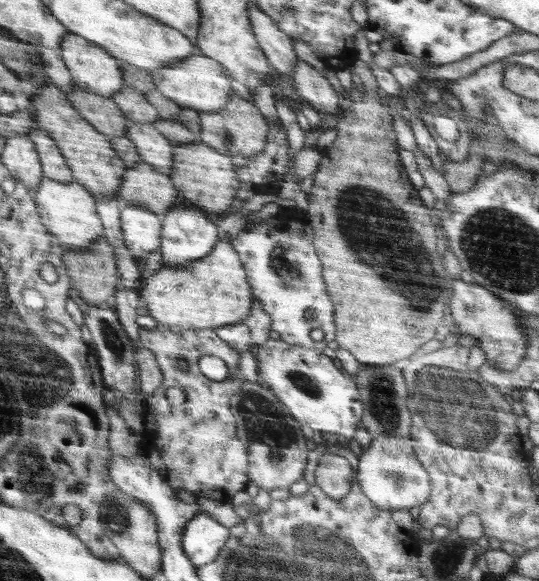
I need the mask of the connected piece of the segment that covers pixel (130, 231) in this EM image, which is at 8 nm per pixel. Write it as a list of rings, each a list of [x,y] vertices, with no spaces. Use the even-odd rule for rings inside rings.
[[[125,204],[120,210],[123,239],[138,259],[144,264],[151,252],[160,249],[162,218],[142,206]]]

